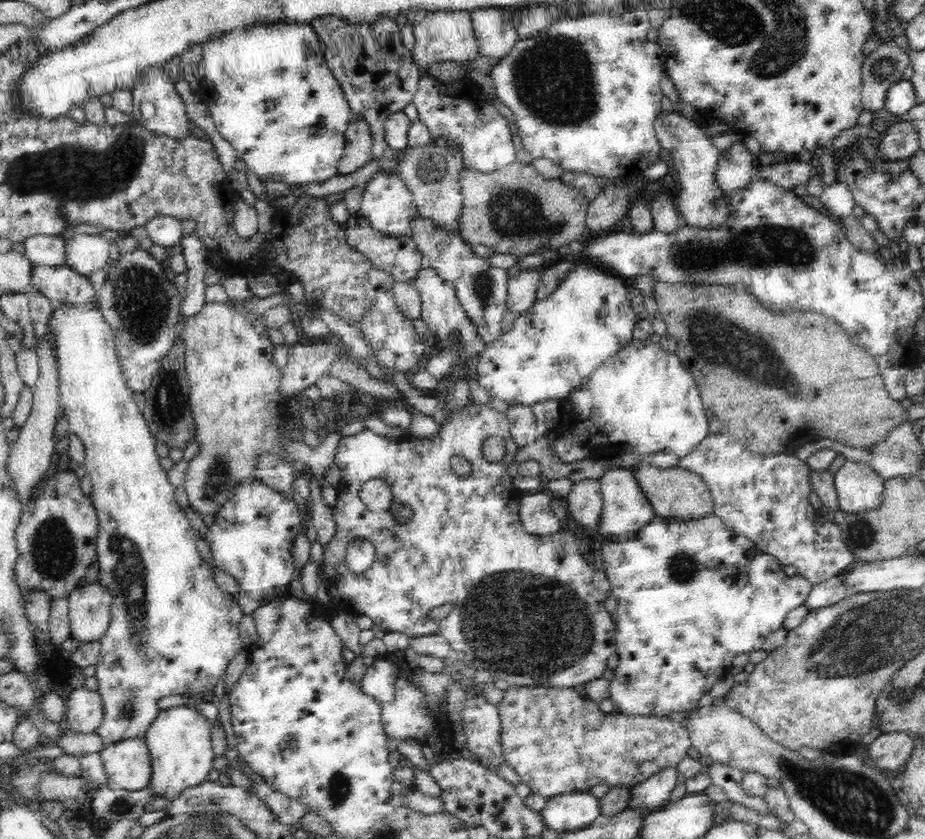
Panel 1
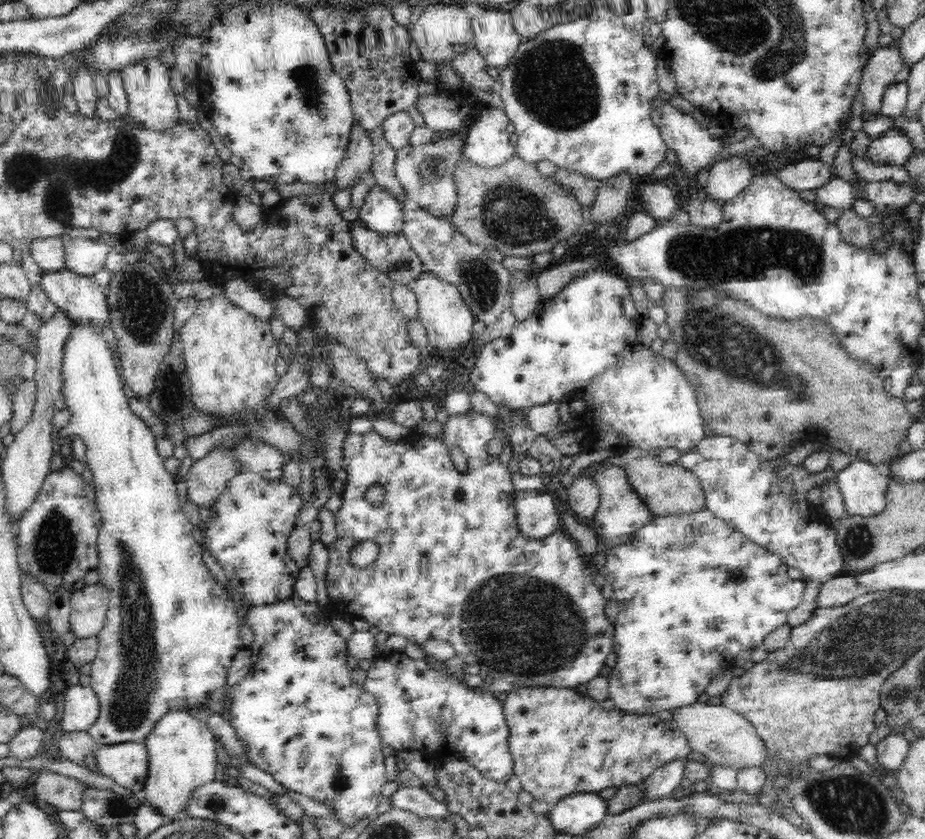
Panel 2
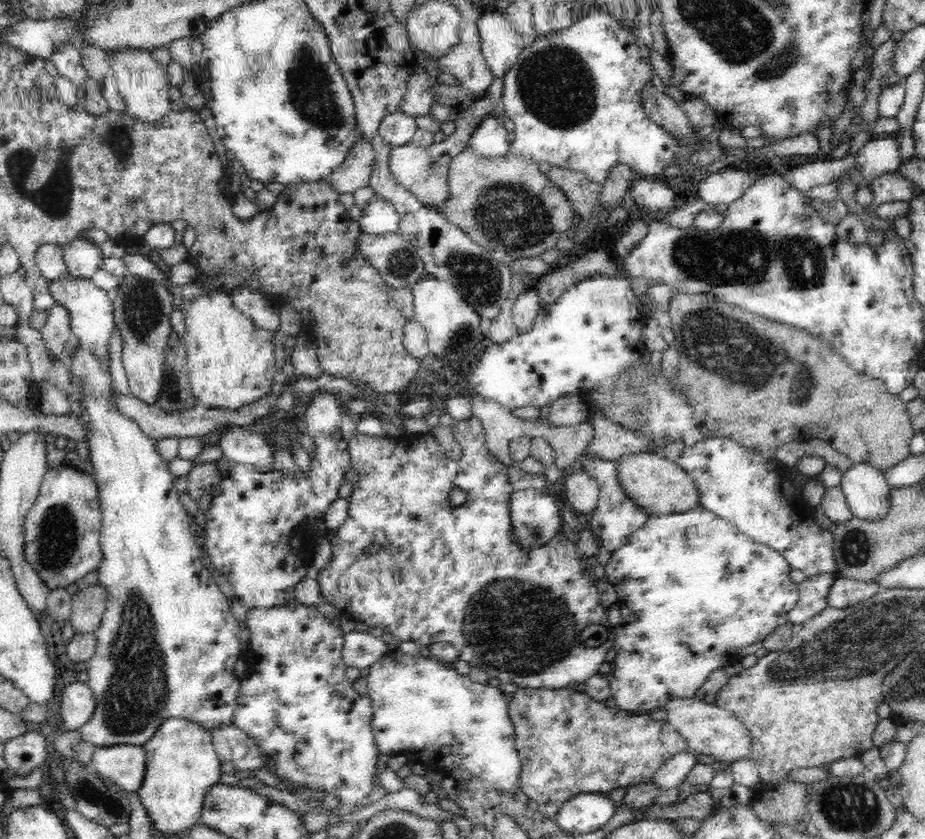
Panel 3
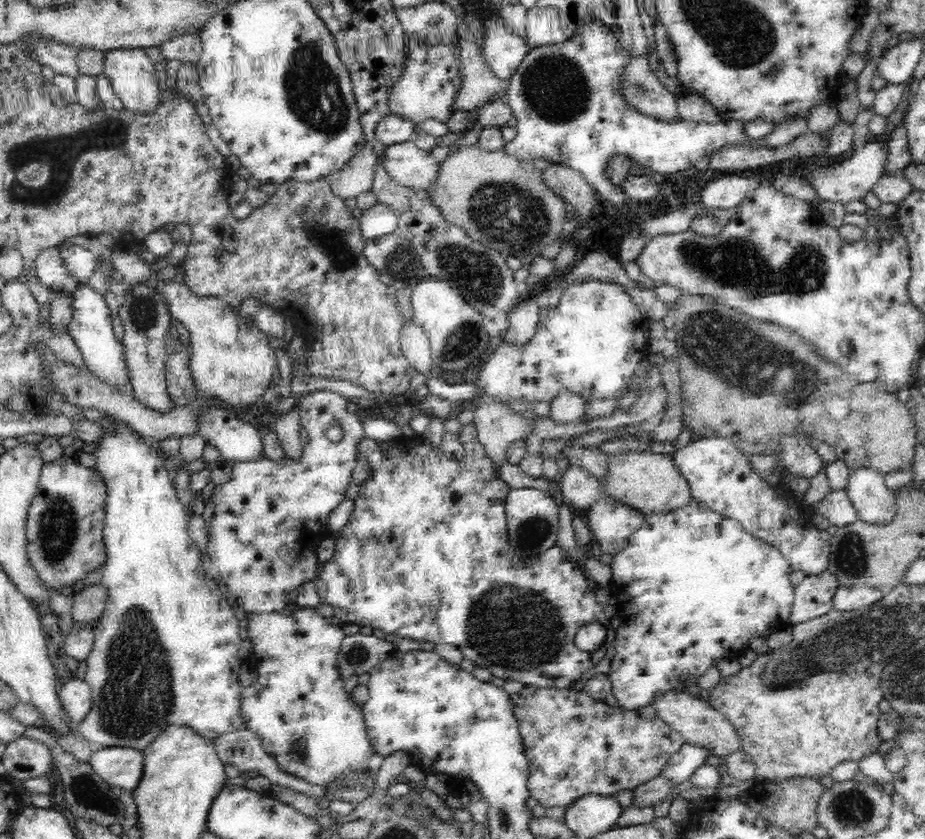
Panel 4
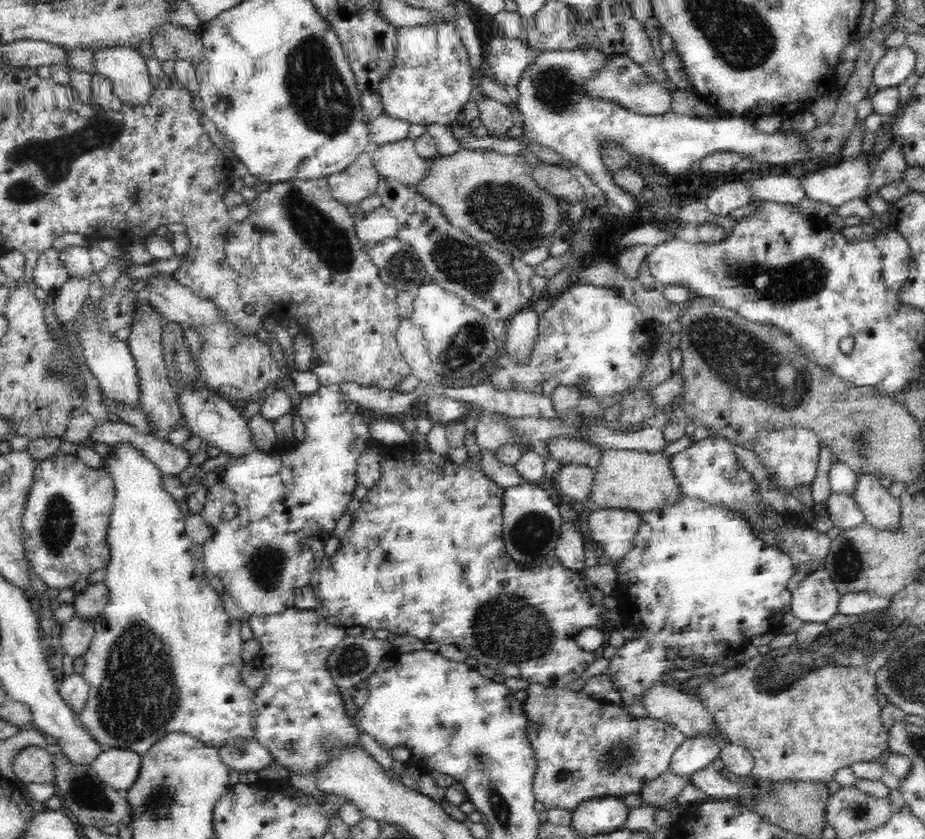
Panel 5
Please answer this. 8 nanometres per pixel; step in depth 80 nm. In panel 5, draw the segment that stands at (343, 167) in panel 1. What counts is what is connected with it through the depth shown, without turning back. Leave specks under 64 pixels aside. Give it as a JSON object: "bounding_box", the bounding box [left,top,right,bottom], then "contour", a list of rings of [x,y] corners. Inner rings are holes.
{"bounding_box":[327,150,380,205],"contour":[[[366,150],[342,172],[327,177],[334,200],[342,205],[359,204],[375,194],[380,175],[373,168],[372,161],[369,160],[370,155],[370,150]]]}

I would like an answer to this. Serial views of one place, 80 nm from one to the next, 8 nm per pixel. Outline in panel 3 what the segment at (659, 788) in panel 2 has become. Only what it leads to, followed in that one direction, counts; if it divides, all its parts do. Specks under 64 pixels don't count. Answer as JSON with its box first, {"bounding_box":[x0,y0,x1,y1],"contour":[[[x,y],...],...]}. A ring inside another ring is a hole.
{"bounding_box":[651,748,698,791],"contour":[[[689,748],[687,752],[673,756],[673,758],[664,762],[651,782],[659,784],[664,791],[677,788],[687,779],[688,773],[695,768],[698,763],[697,755],[698,753],[690,751]]]}

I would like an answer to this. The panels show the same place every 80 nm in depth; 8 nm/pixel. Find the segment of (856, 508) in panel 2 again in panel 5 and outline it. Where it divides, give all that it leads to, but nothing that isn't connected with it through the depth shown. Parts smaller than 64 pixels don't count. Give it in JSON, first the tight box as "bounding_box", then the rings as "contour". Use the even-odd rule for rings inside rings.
{"bounding_box":[853,475,900,531],"contour":[[[860,475],[857,478],[855,491],[853,492],[854,500],[863,511],[865,522],[878,530],[894,531],[900,526],[900,501],[895,498],[888,491],[882,483],[880,483],[880,476]]]}

